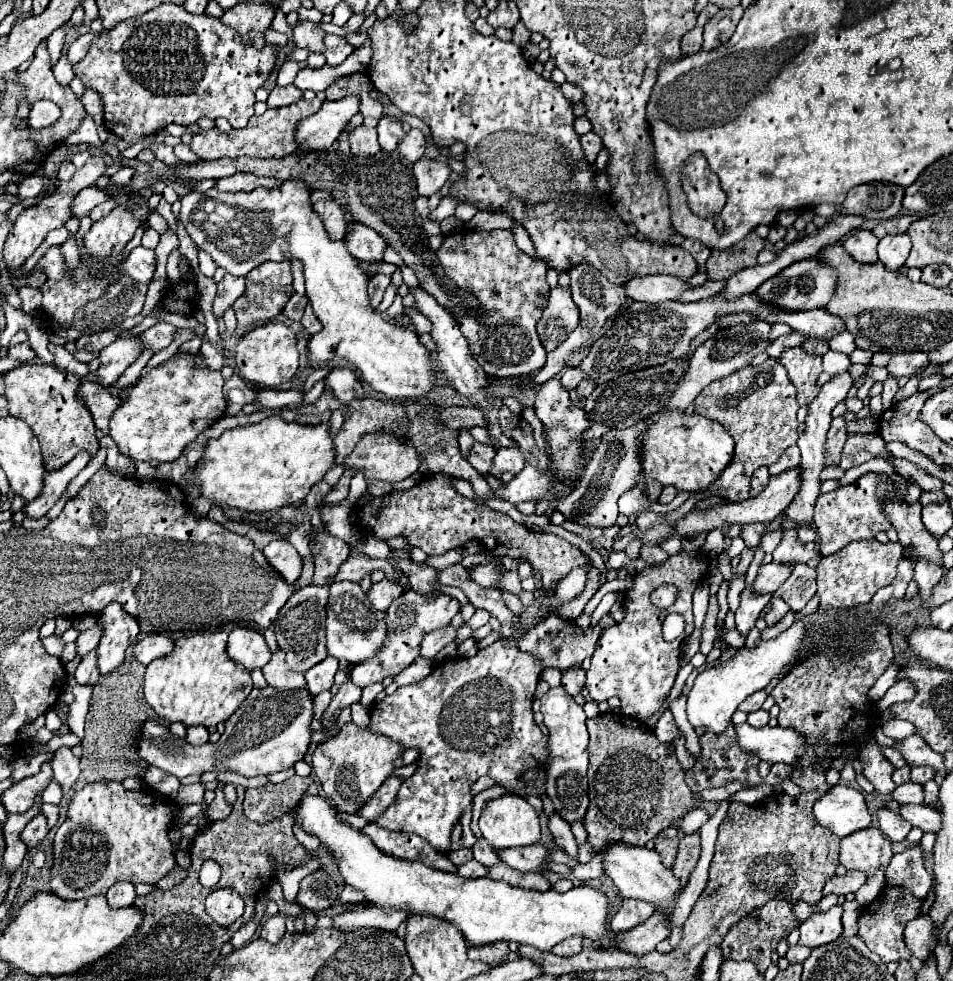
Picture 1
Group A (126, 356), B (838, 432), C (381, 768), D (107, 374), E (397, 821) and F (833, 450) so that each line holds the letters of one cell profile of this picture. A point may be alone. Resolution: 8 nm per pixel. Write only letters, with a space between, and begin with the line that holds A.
A D
B F
C
E

